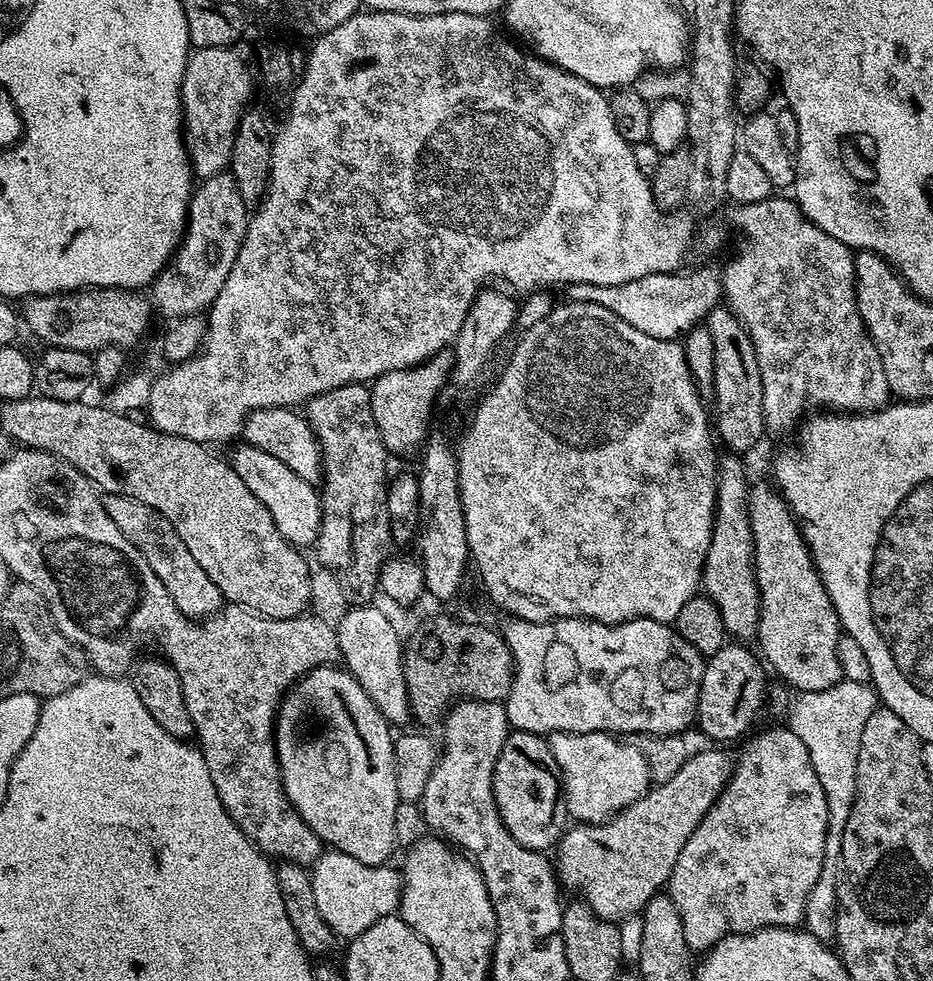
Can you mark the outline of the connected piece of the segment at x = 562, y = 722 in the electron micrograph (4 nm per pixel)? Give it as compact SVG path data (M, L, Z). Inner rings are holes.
M564 616L560 620L543 620L542 622L512 618L507 622L509 624L502 628L502 635L510 646L514 678L506 707L508 723L515 731L539 732L541 734L553 732L607 732L609 734L645 732L655 736L674 736L687 733L687 728L693 727L705 657L701 656L698 650L694 650L694 646L690 646L690 642L686 642L686 638L679 636L672 624L663 624L657 620L627 620L621 624L603 624L597 620L581 620L579 616Z

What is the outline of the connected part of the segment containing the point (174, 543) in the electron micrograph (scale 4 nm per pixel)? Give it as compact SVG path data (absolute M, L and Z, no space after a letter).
M116 492L107 493L102 501L106 514L110 514L110 522L114 522L114 526L122 530L122 538L126 538L126 542L130 542L130 546L134 546L142 558L146 558L150 570L158 574L158 582L166 586L166 594L174 598L174 606L178 606L183 616L203 618L220 611L222 597L218 586L214 586L214 582L210 582L210 574L206 574L206 570L194 562L194 554L190 554L190 550L186 550L186 542L178 538L178 530L174 530L174 526L170 526L170 522L166 522L158 510L146 506L146 502L119 496Z

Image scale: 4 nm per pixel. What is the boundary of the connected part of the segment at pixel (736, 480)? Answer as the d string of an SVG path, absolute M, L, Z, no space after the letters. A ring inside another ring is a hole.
M724 454L716 461L716 516L712 520L712 537L706 550L702 588L720 612L725 633L740 642L751 641L760 617L760 591L752 566L752 531L748 518L750 479L739 455Z

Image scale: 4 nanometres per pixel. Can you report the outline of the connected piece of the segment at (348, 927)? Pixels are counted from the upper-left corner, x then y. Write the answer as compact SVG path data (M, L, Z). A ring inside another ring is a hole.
M328 850L311 865L310 871L318 910L322 918L326 918L326 926L330 926L337 937L351 938L362 934L362 930L370 930L378 918L391 916L399 909L402 876L388 864L366 866L366 862L350 858L350 854Z

